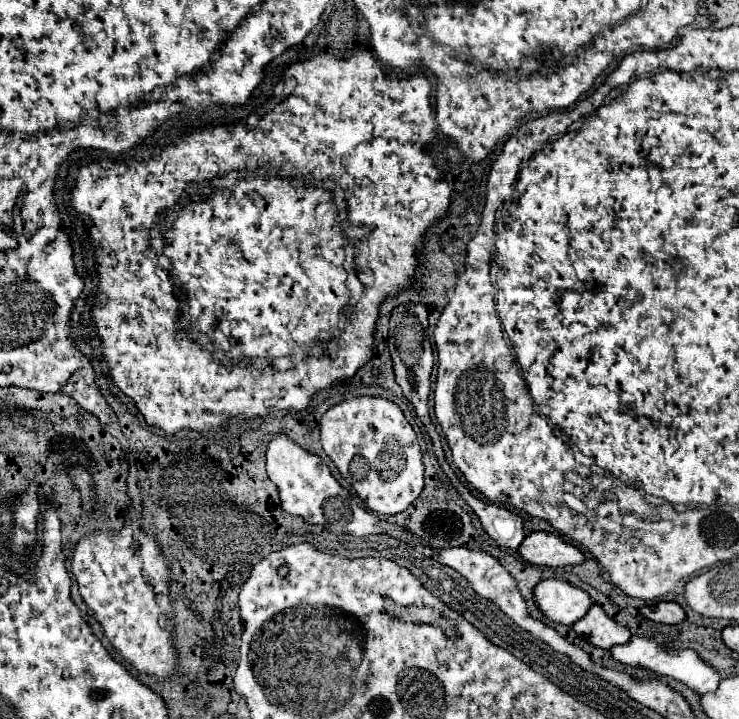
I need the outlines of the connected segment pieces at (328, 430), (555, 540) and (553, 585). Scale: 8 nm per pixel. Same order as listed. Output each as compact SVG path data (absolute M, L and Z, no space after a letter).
M370 395L344 399L322 415L320 431L326 455L372 511L380 515L402 513L422 493L422 449L414 429L394 401Z
M548 531L530 533L518 547L518 553L532 565L548 567L566 567L584 561L584 555L578 547L566 543L562 537Z
M546 579L534 589L538 607L556 623L574 625L594 605L592 597L564 579Z

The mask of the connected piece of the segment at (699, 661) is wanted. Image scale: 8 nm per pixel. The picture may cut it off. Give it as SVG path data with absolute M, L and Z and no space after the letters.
M632 637L630 643L624 643L624 645L618 645L618 647L612 647L612 657L620 663L626 663L626 665L632 665L632 667L644 667L644 669L650 669L658 675L668 675L668 677L674 677L682 683L686 683L688 687L692 687L694 691L698 691L700 695L704 693L710 693L710 691L716 691L722 677L720 673L710 667L694 649L676 649L676 651L666 651L664 647L660 647L654 639L646 639L646 637Z

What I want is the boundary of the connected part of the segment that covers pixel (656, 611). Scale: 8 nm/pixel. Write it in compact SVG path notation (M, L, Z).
M658 601L652 605L644 605L640 613L656 623L666 623L666 625L678 625L686 619L684 609L674 601Z

